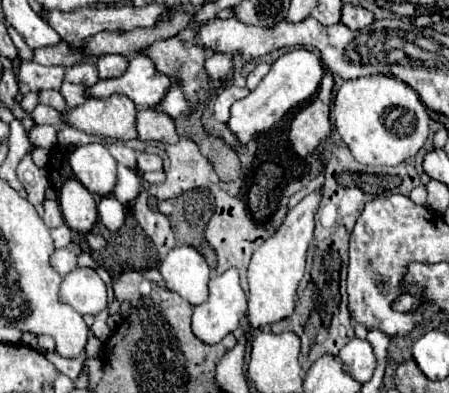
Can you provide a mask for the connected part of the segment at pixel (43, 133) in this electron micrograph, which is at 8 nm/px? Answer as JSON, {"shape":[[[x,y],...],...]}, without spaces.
{"shape":[[[36,125],[29,132],[35,148],[51,148],[57,144],[57,128],[51,125]]]}

